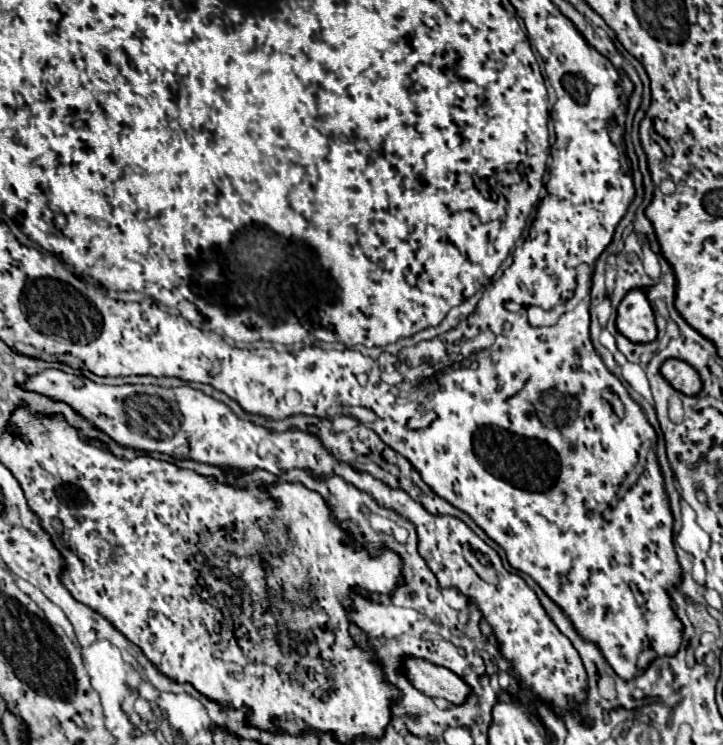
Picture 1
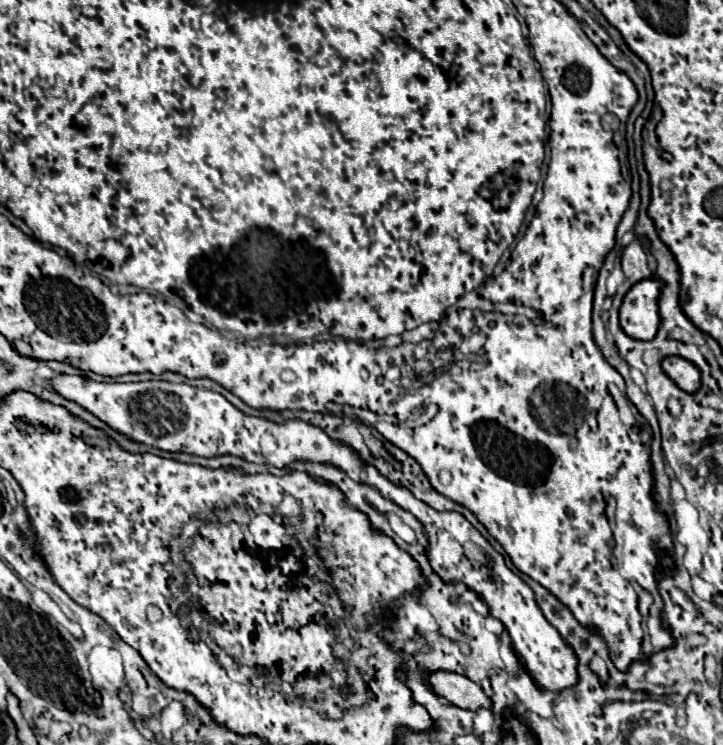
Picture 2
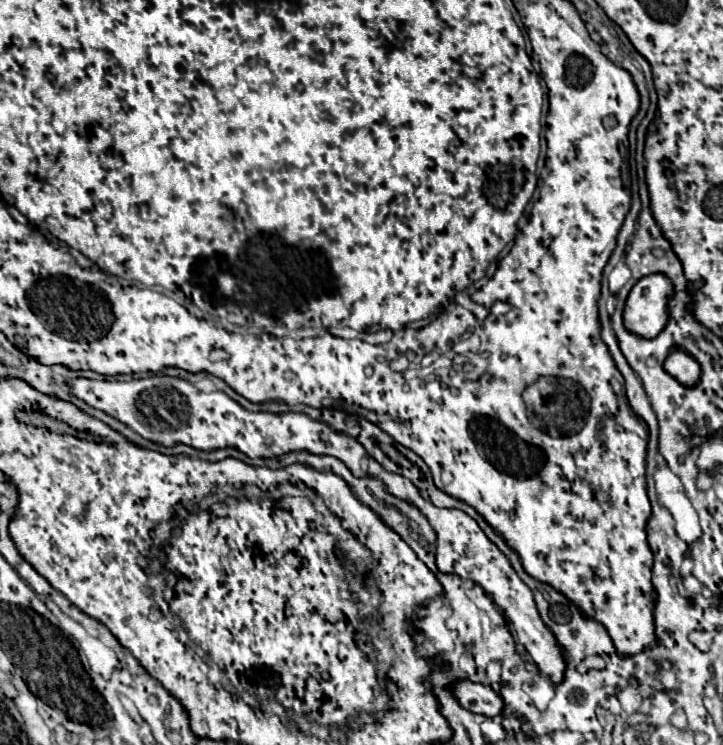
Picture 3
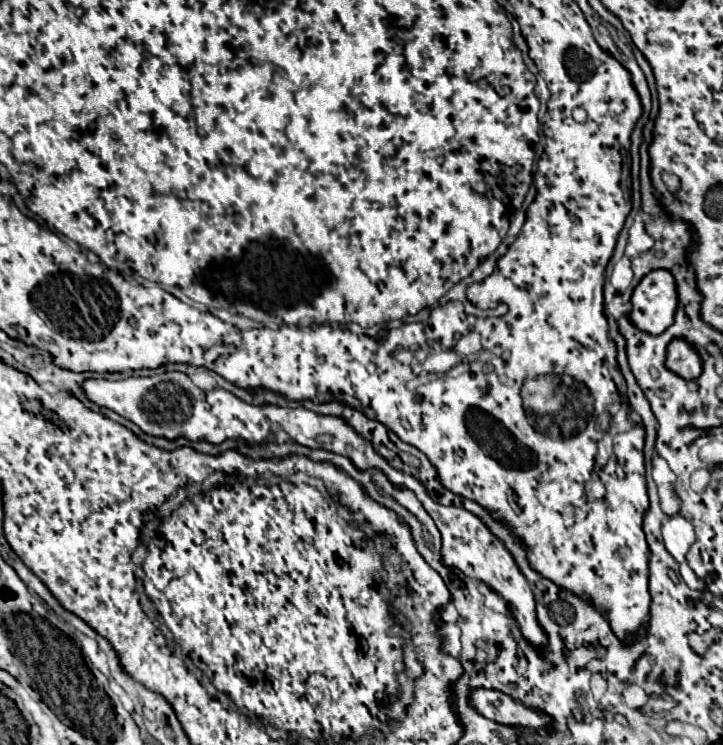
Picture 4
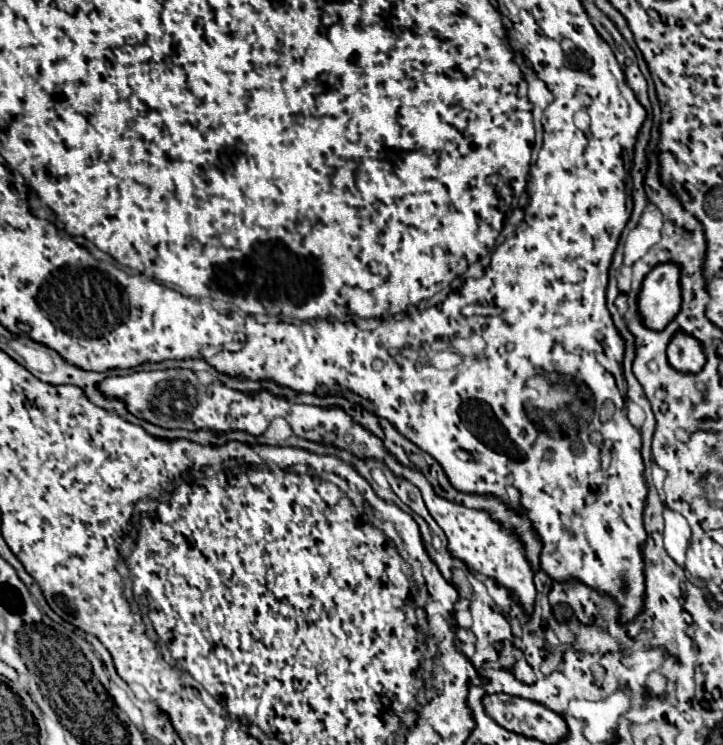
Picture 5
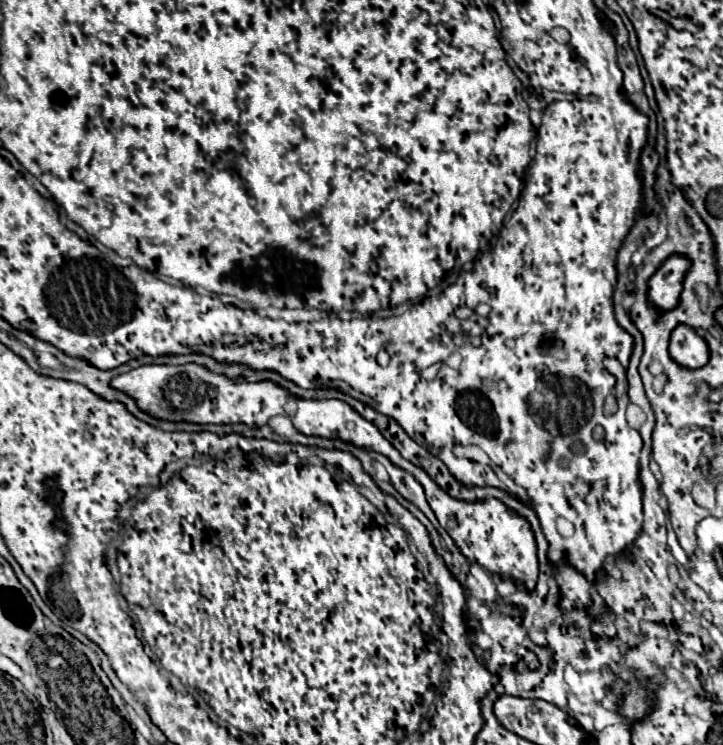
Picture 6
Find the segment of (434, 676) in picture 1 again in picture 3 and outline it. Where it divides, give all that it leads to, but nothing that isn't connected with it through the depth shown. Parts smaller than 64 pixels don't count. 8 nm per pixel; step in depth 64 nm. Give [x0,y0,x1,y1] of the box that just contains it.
[454,680,504,718]

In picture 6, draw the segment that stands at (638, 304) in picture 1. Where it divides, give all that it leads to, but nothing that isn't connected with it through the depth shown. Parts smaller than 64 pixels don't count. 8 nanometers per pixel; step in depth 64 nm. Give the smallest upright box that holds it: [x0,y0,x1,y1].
[648,256,688,310]

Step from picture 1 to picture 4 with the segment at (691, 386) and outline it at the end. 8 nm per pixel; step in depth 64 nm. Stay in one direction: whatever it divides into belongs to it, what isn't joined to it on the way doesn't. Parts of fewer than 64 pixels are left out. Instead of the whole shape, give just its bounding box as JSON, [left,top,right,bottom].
[666,338,702,380]

